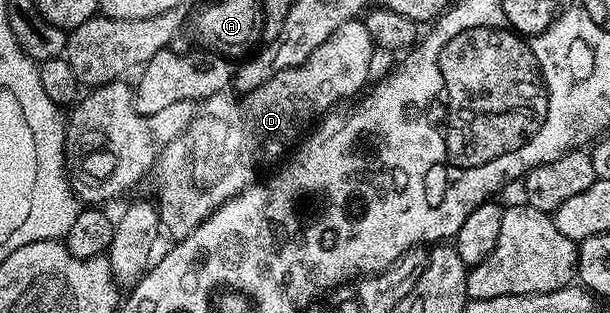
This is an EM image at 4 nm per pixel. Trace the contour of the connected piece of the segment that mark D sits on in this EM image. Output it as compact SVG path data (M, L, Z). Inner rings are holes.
M359 18L351 19L338 25L338 29L334 29L334 33L330 33L330 37L326 37L326 41L322 41L322 45L318 45L318 49L314 49L314 53L310 53L310 57L302 65L270 77L270 81L266 81L258 89L247 92L243 97L220 91L217 95L203 100L190 125L178 137L174 137L174 141L170 141L170 145L166 145L166 149L162 149L162 153L156 159L154 202L157 211L160 212L161 228L173 240L185 239L223 203L236 195L241 195L245 189L257 182L256 170L259 167L264 167L275 159L283 160L296 144L305 138L306 132L313 126L317 117L323 117L337 105L359 96L368 83L366 68L370 66L373 46L370 33L363 21Z

